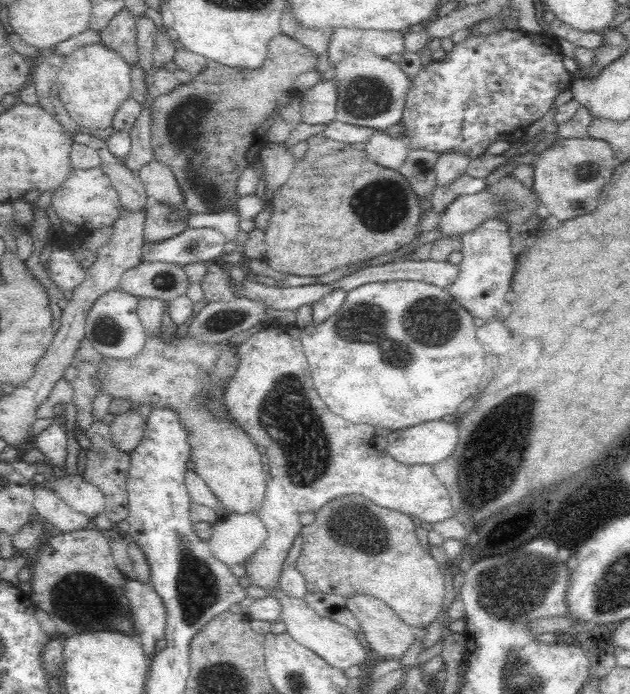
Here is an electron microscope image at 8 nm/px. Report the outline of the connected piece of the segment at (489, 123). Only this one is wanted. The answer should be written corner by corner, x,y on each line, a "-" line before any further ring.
510,30
496,36
464,40
462,44
454,46
444,60
422,66
412,78
402,116
410,148
426,148
436,154
458,150
476,160
496,140
506,140
508,144
520,140
526,134
526,128
550,112
556,96
570,90
570,72
564,68
562,58
564,54
558,40
542,34
538,36

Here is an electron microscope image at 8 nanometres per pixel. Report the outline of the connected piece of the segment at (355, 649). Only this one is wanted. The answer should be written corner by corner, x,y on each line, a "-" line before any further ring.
278,594
274,596
282,602
282,614
280,614
280,620
288,626
288,634
302,646
310,648
314,654
318,654
322,660
326,660
332,668
338,668
338,670
348,670
352,666
360,666
364,668
366,662
368,662
368,652
364,650
364,646
360,644
358,640
358,634
352,632
350,628
334,622
334,620
328,620
328,618
322,618
318,616
310,604
306,600
300,600
300,598
290,598
290,596
284,596
284,594

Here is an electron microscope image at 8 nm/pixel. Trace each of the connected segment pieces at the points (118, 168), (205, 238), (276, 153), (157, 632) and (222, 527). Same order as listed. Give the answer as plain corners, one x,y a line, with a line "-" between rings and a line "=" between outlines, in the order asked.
74,134
72,136
76,144
82,144
82,146
90,146
98,152
100,156
100,166
102,170
110,176
114,188
118,190
120,194
120,200
122,200
122,206
124,210
128,212
146,212
150,208
150,198
146,194
146,188
144,188
144,182
140,178
140,174
132,172
126,164
118,164
116,156
110,154
108,146
106,146
106,140
100,140
96,136
90,136
90,134
=
188,228
182,234
162,240
162,242
144,242
142,246
142,264
164,262
164,264
194,264
216,260
226,250
226,236
216,228
=
268,142
264,146
264,150
258,156
258,162
262,164
264,174
266,174
264,180
266,180
268,196
274,196
274,192
280,190
288,182
296,166
292,152
286,152
284,144
274,144
274,142
=
130,580
128,598
132,606
132,620
138,632
138,642
144,648
144,654
152,658
156,654
156,642
166,638
166,604
162,596
156,594
150,582
=
228,514
228,518
214,522
212,530
212,538
206,542
210,544
212,554
230,568
242,564
268,538
266,526
262,524
260,516
254,514

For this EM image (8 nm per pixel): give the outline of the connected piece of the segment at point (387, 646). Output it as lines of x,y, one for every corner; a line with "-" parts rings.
352,596
346,606
360,620
370,648
386,660
402,660
414,646
418,632
408,626
388,604
374,596

